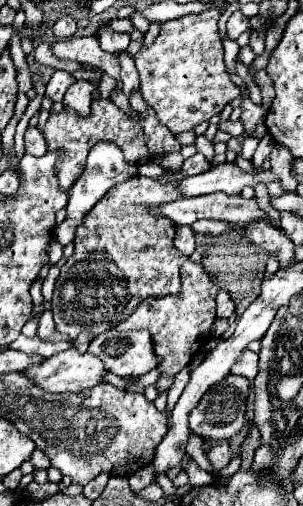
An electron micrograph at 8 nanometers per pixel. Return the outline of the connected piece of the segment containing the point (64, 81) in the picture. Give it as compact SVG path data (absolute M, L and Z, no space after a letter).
M56 70L56 72L52 74L48 86L46 86L46 94L48 94L54 102L60 102L62 96L64 96L64 92L68 90L68 86L70 86L74 80L76 80L76 78L74 78L70 72L66 72L66 70Z

